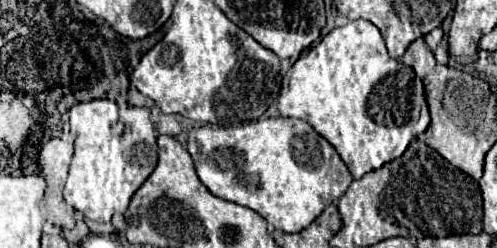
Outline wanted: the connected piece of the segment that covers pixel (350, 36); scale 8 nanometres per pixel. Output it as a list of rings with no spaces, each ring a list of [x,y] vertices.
[[[352,20],[342,28],[328,32],[316,46],[308,48],[284,77],[288,87],[281,89],[278,110],[282,116],[306,120],[340,154],[350,174],[358,180],[404,154],[414,138],[414,124],[426,102],[422,82],[414,86],[414,70],[388,56],[380,30],[368,20]]]

